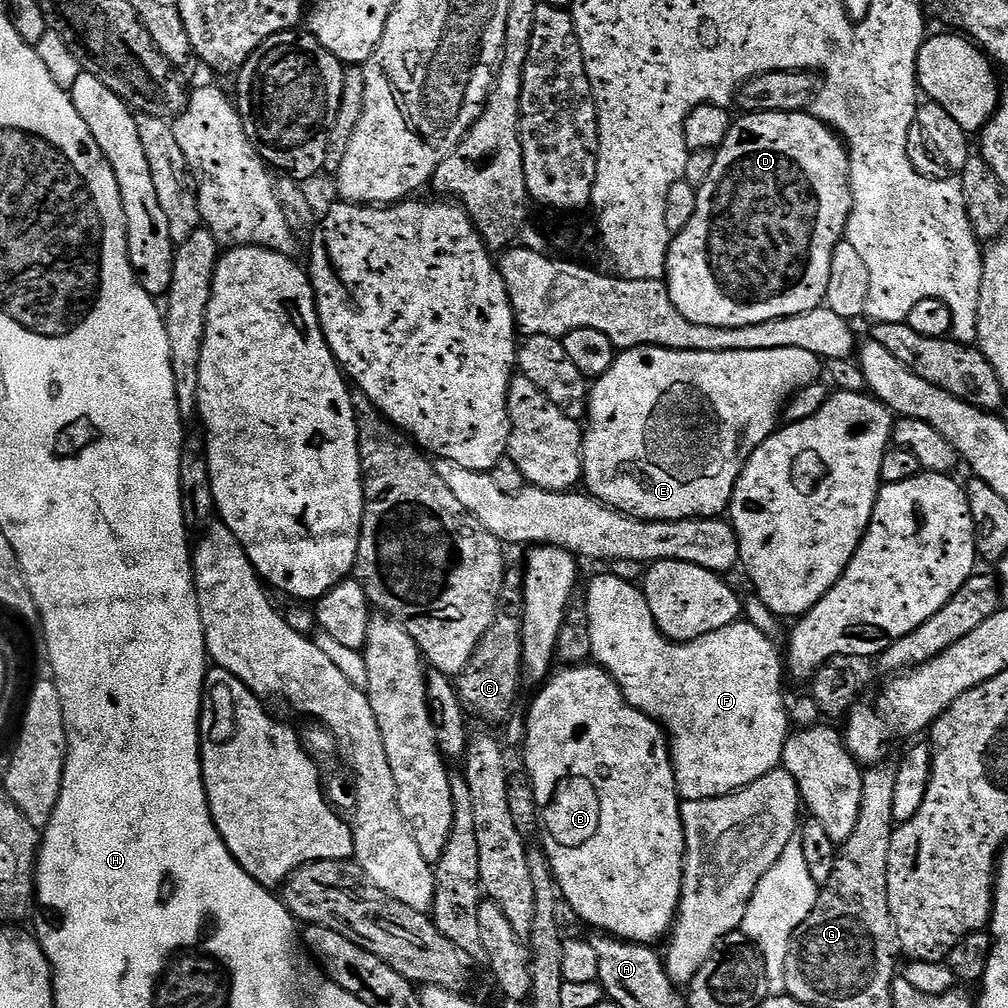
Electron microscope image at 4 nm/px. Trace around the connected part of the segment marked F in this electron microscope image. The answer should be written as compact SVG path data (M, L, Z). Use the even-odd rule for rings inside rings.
M611 574L596 576L589 582L586 607L593 646L591 659L611 674L630 706L651 720L657 720L670 737L672 765L681 801L727 796L741 787L740 772L763 774L781 767L790 727L788 712L784 709L786 668L773 637L762 634L758 626L737 622L722 626L722 630L707 632L697 640L669 640L658 630L643 591L635 583Z

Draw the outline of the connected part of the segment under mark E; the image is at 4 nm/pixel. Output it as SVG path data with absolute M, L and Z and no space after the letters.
M646 346L645 348L625 348L617 355L616 361L610 366L610 370L606 370L606 374L602 374L591 385L588 399L586 401L586 409L588 408L588 424L583 429L584 433L584 475L582 477L583 487L586 489L587 495L593 496L594 499L600 500L603 504L608 504L612 508L625 512L627 516L633 516L639 520L698 520L701 518L720 518L729 511L732 495L734 494L734 486L738 482L740 472L744 468L744 462L750 458L750 454L754 454L754 450L758 450L758 446L762 446L762 442L766 442L766 438L770 438L772 433L776 431L782 420L782 413L786 405L791 401L792 397L800 391L801 388L808 388L811 384L817 383L822 376L822 361L819 356L810 354L810 350L798 350L791 348L790 350L670 350L669 348L659 348L658 346Z

